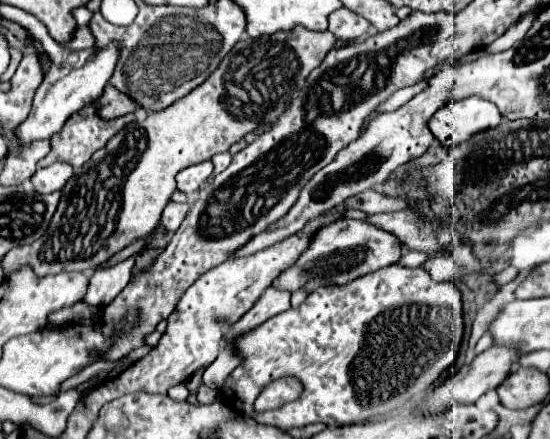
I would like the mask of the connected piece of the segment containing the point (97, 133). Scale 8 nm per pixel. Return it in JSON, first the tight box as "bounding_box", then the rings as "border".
{"bounding_box":[38,106,136,168],"border":[[[94,106],[82,108],[80,112],[72,114],[72,116],[66,120],[64,128],[62,128],[56,136],[52,136],[52,150],[50,150],[50,154],[48,154],[46,158],[40,160],[38,168],[50,166],[50,164],[54,164],[54,162],[68,162],[68,164],[74,166],[74,168],[86,164],[96,150],[104,148],[104,144],[106,144],[116,132],[120,132],[120,128],[124,128],[128,122],[132,122],[134,118],[136,118],[134,114],[124,114],[124,116],[120,116],[120,118],[104,120],[104,118],[98,116],[98,110],[96,110]]]}

